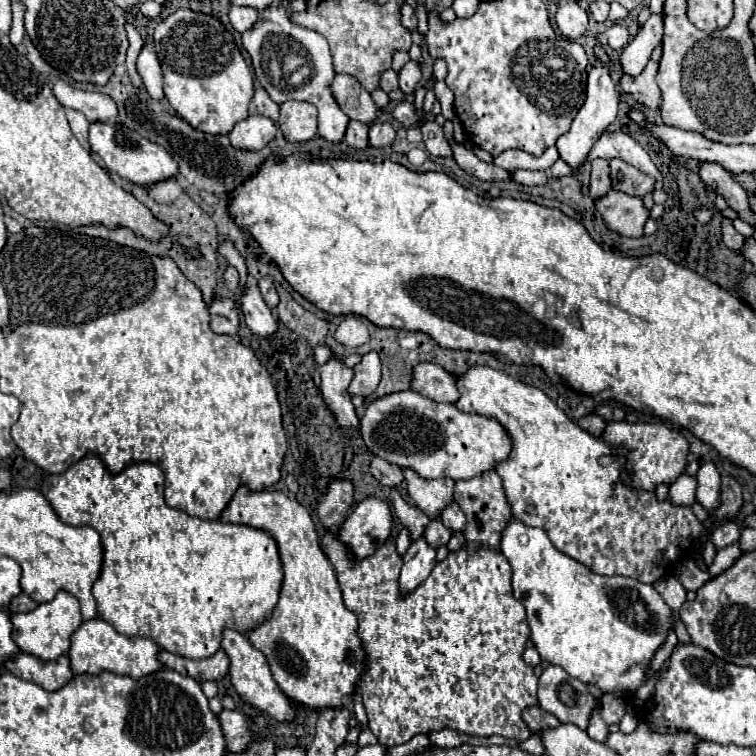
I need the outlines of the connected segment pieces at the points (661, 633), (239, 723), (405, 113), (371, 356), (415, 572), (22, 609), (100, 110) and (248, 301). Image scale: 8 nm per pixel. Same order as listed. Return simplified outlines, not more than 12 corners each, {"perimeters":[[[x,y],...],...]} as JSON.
{"perimeters":[[[512,519],[502,555],[542,661],[634,695],[674,627]],[[238,711],[218,715],[226,749],[242,753],[254,739]],[[400,101],[394,117],[408,129],[418,123],[416,107]],[[370,351],[354,365],[348,393],[368,397],[380,383],[380,357]],[[420,537],[402,559],[400,593],[408,595],[430,575],[436,549]],[[26,593],[12,597],[10,613],[28,613],[36,603]],[[48,75],[56,99],[90,123],[118,117],[112,97],[70,87]],[[256,285],[240,295],[246,325],[256,337],[274,337],[278,321]]]}

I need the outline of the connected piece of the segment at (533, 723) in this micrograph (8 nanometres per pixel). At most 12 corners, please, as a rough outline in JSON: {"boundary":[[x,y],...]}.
{"boundary":[[538,705],[522,711],[522,721],[532,733],[560,725]]}

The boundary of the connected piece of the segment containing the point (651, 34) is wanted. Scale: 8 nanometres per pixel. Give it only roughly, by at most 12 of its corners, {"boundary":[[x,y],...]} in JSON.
{"boundary":[[650,15],[622,51],[624,73],[646,67],[664,35],[662,15]]}

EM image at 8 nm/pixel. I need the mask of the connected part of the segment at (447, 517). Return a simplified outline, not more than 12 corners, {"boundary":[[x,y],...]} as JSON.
{"boundary":[[456,503],[440,515],[452,533],[466,527],[466,517]]}

